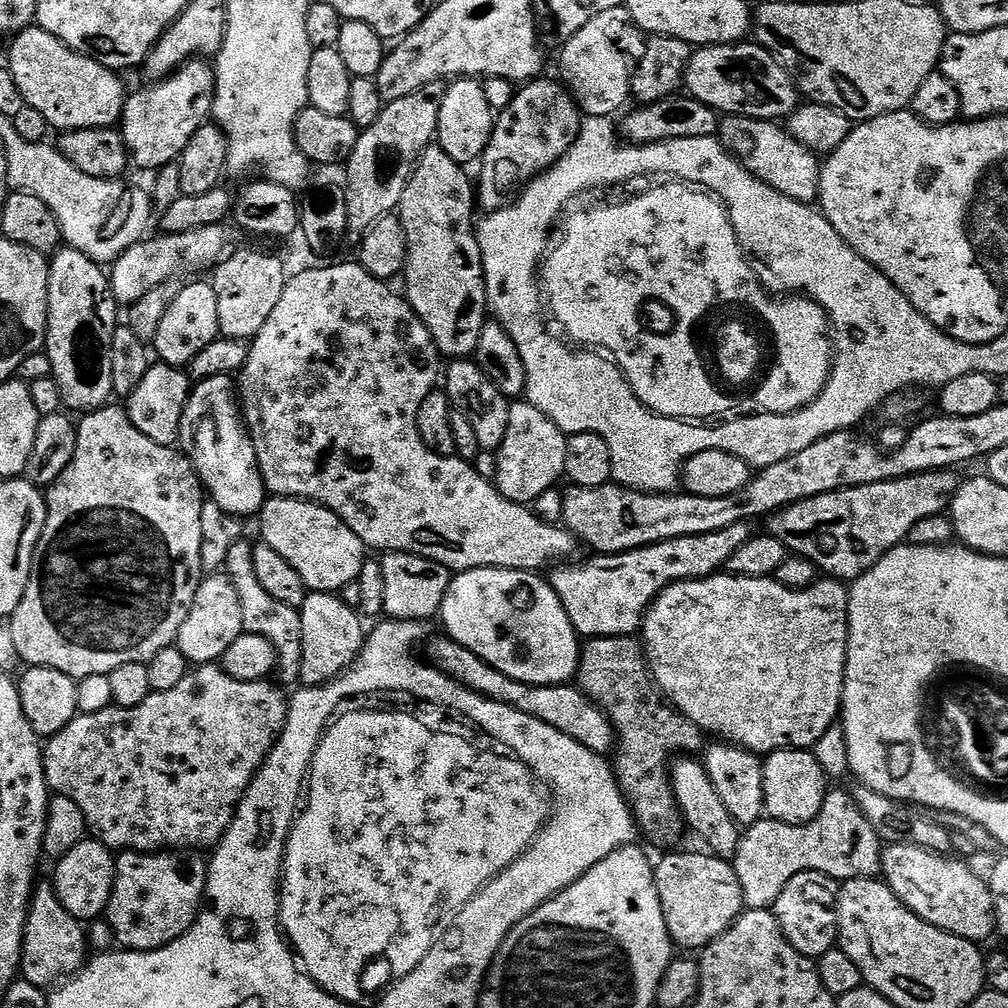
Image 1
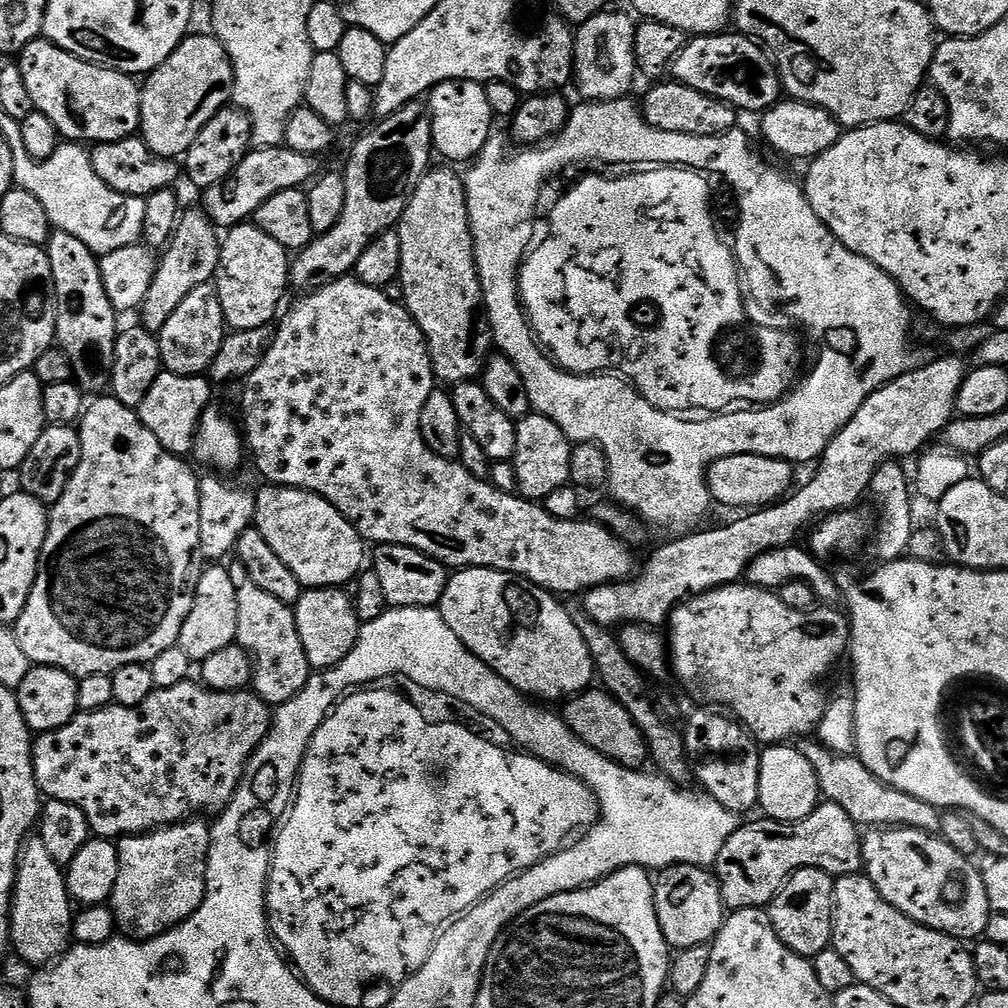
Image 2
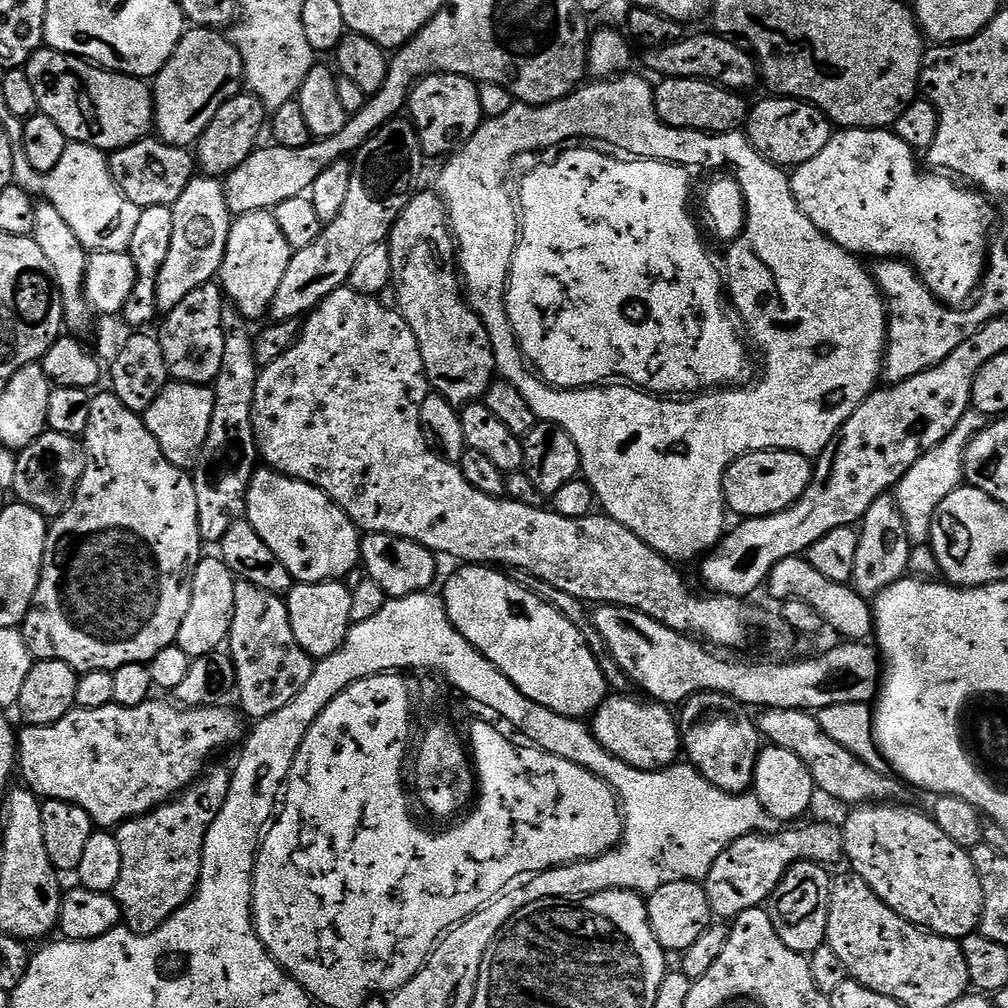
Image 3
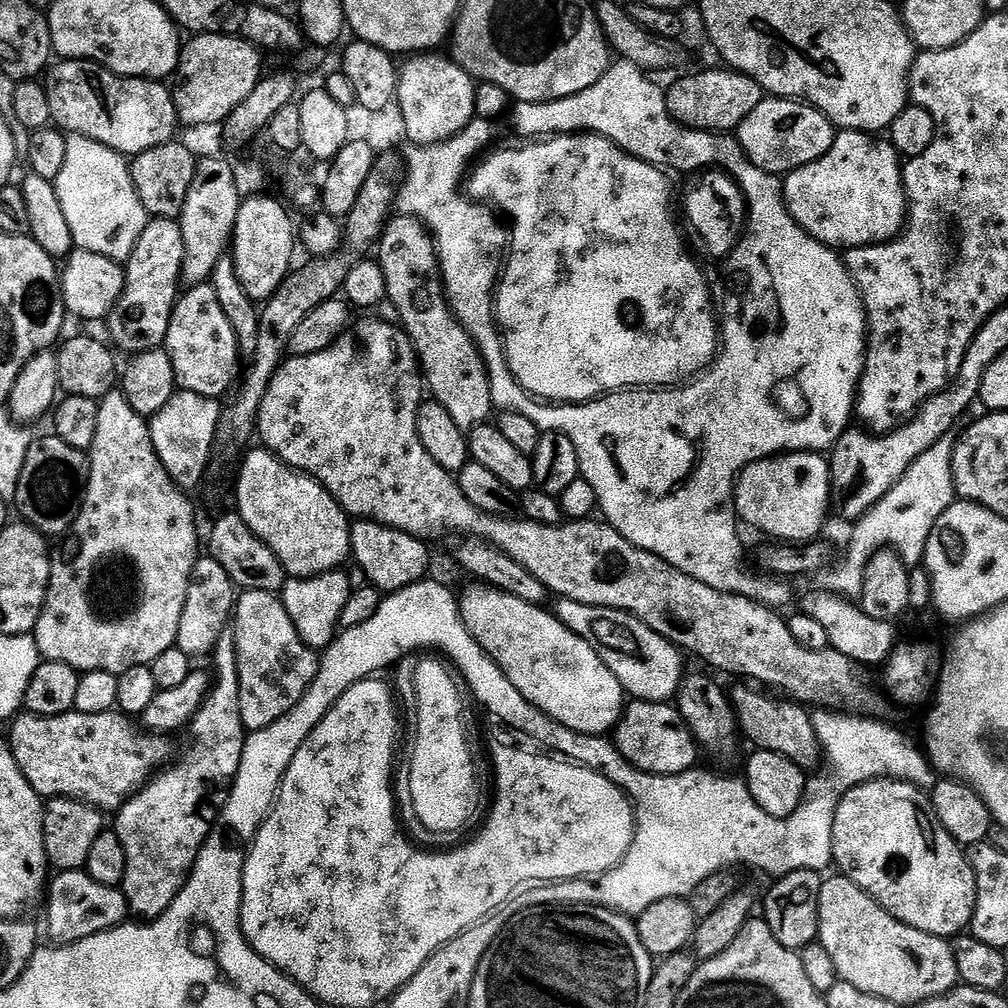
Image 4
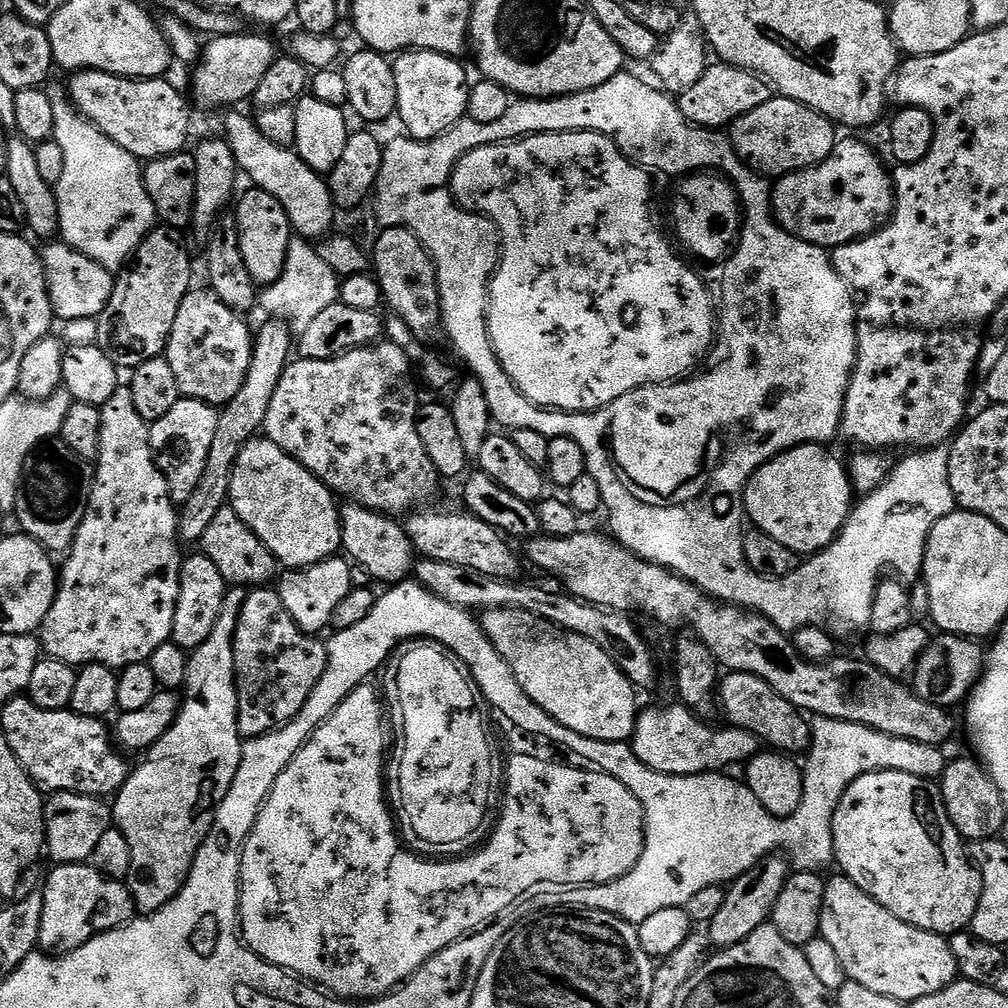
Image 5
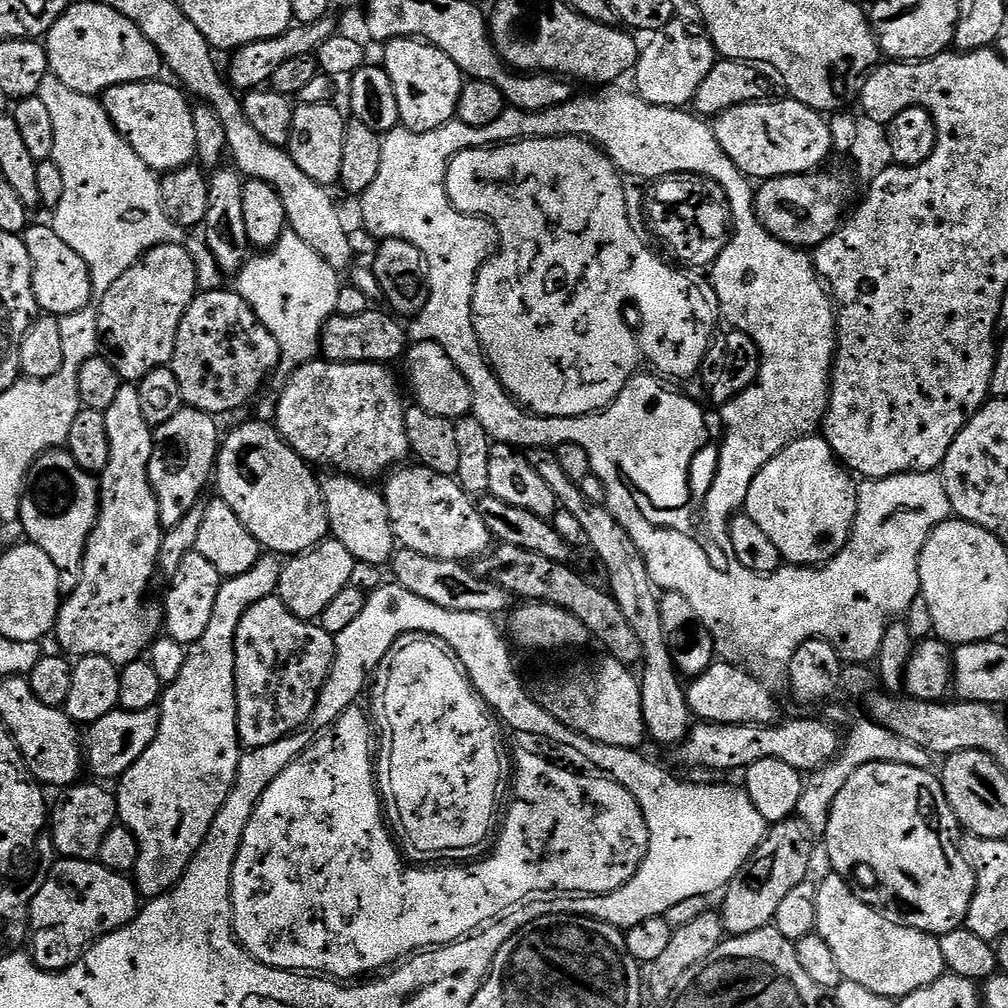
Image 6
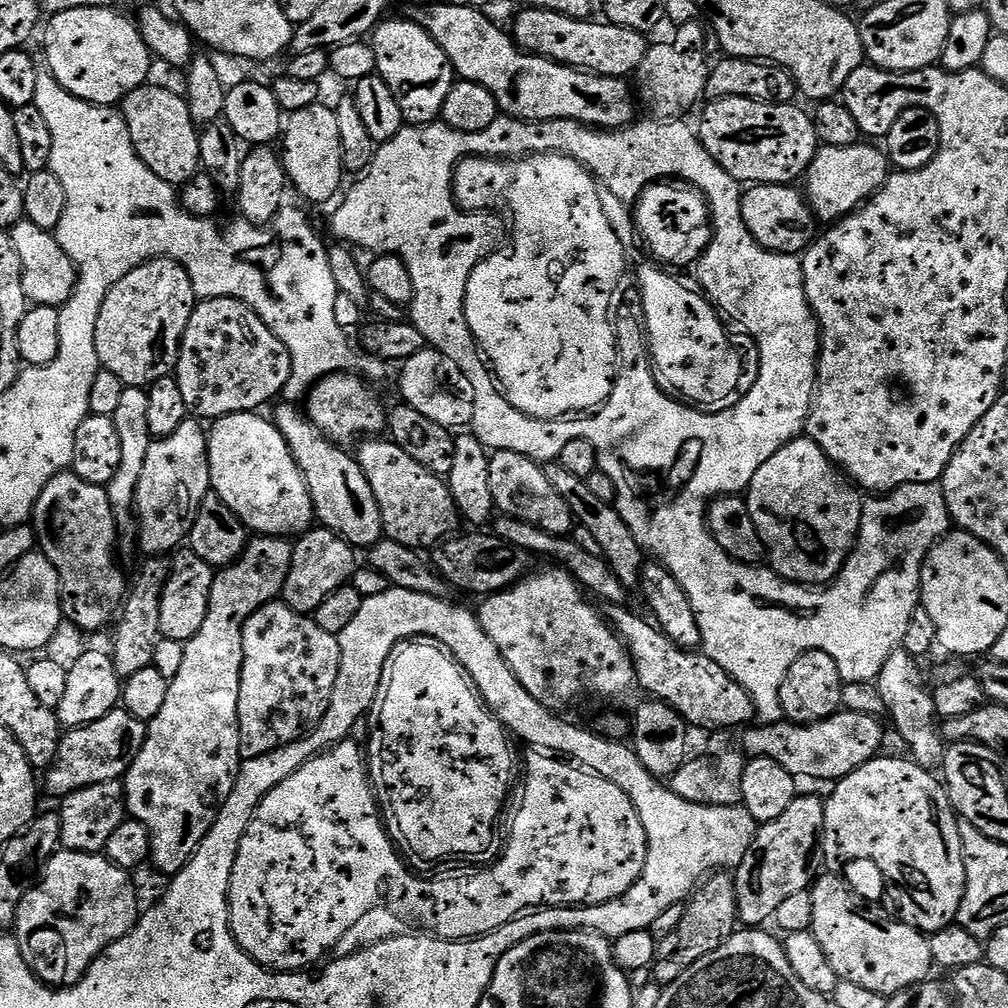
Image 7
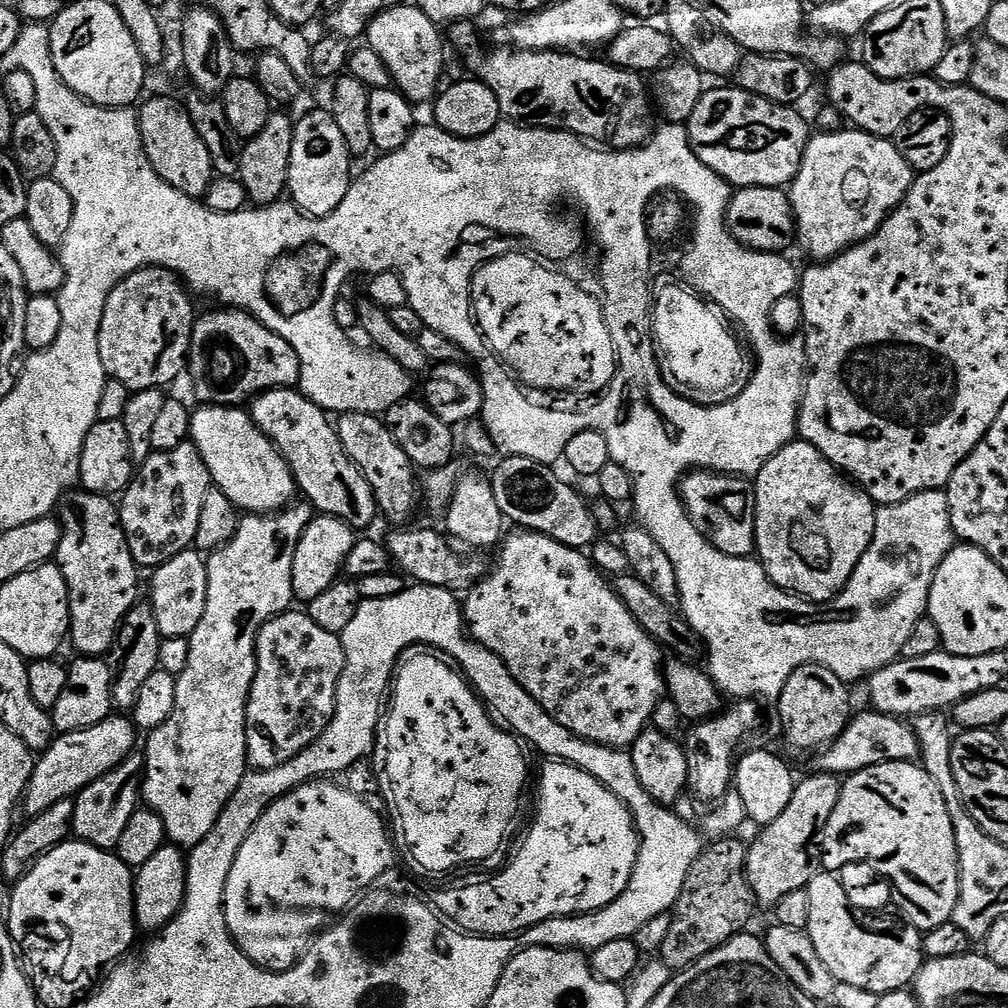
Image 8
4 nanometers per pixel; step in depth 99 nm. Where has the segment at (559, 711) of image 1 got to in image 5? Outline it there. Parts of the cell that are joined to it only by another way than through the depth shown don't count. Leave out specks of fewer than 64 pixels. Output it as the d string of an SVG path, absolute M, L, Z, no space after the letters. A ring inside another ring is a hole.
M679 702L669 708L648 708L636 717L631 745L638 762L650 770L671 776L700 776L704 772L724 772L731 764L747 765L759 756L762 742L750 730L731 726L715 728L707 719L698 717Z

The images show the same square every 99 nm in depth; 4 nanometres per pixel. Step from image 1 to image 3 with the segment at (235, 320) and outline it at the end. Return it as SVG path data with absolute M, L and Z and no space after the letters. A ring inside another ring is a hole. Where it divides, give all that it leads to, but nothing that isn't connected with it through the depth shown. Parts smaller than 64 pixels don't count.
M255 212L233 219L218 283L227 303L234 305L244 315L245 321L260 320L271 313L274 294L278 294L278 286L282 286L282 277L286 274L286 266L290 266L293 251L290 242L286 242L286 234L278 230L278 222L272 212Z

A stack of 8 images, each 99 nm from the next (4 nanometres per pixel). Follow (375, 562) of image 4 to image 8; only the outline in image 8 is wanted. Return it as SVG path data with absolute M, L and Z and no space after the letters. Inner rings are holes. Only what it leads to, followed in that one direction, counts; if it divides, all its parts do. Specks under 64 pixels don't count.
M271 388L269 392L261 392L251 401L250 415L252 421L262 430L262 434L266 434L268 441L282 454L282 458L290 466L297 489L317 513L338 518L357 530L368 528L378 520L376 499L370 490L370 482L366 482L362 470L358 470L356 463L344 453L333 421L329 419L324 409L310 402L310 398L303 396L296 388Z

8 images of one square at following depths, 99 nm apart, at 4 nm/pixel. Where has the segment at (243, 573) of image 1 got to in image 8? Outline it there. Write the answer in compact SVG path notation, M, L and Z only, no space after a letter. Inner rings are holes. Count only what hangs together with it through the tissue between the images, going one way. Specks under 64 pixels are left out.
M286 611L281 616L275 616L273 620L265 622L261 626L260 633L256 639L256 677L252 683L252 689L248 695L248 705L246 706L246 746L248 747L248 767L252 770L273 768L274 766L282 766L286 762L290 762L290 758L302 754L302 750L310 747L324 733L326 726L330 726L330 722L334 718L336 691L338 690L338 682L342 678L342 670L344 669L343 639L337 633L322 630L322 626L318 626L318 622L314 622L308 617L307 611L296 611Z

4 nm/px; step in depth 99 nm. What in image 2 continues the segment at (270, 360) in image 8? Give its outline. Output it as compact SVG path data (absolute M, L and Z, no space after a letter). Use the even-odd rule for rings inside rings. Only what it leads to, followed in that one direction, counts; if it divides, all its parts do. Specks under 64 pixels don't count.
M209 282L190 290L178 310L170 314L166 326L158 334L163 371L183 376L204 376L219 356L219 348L226 337L226 325L222 314L222 302L218 298L215 283Z

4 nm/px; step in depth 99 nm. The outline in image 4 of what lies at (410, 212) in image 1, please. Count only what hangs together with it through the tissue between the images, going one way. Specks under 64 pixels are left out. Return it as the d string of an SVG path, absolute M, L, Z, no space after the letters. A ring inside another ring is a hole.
M396 214L384 226L384 235L378 241L379 252L378 263L382 266L382 274L386 274L388 298L398 306L401 315L400 324L412 339L412 347L416 349L427 391L428 388L432 391L429 392L431 399L446 406L450 418L454 418L454 422L458 422L460 429L467 434L493 415L492 387L480 347L472 340L472 335L456 321L456 315L448 307L448 298L444 294L444 281L440 275L440 258L436 255L436 242L419 218Z

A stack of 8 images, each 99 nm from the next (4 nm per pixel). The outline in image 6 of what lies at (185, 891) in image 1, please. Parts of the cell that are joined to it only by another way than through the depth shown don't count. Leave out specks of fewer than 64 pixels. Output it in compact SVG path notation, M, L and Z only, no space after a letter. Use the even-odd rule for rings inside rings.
M261 555L260 561L246 574L227 577L218 590L218 598L214 601L214 615L206 625L206 634L198 638L187 649L186 666L182 666L182 674L173 684L167 685L158 705L160 709L160 725L154 742L119 777L120 789L115 789L116 814L119 823L138 838L138 862L134 873L137 893L144 898L166 896L173 886L186 874L194 854L202 846L210 826L214 826L214 818L218 818L218 810L226 802L230 790L236 781L242 745L238 726L236 725L236 655L234 654L234 638L238 634L238 622L242 622L242 614L254 606L254 602L262 602L262 598L273 595L280 581L282 564L275 555Z

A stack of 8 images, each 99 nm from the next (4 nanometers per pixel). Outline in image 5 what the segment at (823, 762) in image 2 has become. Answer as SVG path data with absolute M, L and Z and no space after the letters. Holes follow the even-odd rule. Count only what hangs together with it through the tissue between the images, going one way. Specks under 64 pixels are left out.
M728 672L725 677L718 684L718 704L722 712L724 708L724 716L728 719L725 721L731 727L750 730L750 734L754 734L769 749L781 754L803 753L811 745L811 723L806 719L805 713L795 708L786 698L782 698L778 690L774 690L754 674Z

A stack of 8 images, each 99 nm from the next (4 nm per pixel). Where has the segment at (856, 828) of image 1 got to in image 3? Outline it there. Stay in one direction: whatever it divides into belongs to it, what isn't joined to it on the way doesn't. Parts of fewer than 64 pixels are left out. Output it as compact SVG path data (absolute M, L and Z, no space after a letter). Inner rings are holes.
M808 824L805 828L800 826L788 826L785 832L780 832L777 836L773 834L753 834L738 838L725 852L714 862L714 866L709 870L706 879L703 881L706 890L706 898L710 902L710 910L713 917L724 922L735 920L738 914L742 914L751 908L759 908L772 897L774 889L780 885L780 880L784 873L793 864L801 860L811 860L813 864L832 866L836 859L844 856L844 833L839 827L832 824Z

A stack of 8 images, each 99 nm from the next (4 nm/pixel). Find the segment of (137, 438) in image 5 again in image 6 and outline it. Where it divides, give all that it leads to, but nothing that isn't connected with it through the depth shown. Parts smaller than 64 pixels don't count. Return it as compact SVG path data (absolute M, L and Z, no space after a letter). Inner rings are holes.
M132 382L121 383L114 402L104 412L106 434L110 434L110 462L106 470L99 473L100 513L96 519L96 528L88 539L88 549L84 555L81 578L73 592L67 593L61 603L60 613L56 615L54 637L65 648L69 657L101 656L118 666L141 659L151 648L153 640L162 632L162 612L159 607L148 608L144 599L148 596L148 587L152 579L157 579L158 550L166 531L160 525L158 498L152 489L148 477L148 467L152 457L154 430L142 418L142 398L139 387Z

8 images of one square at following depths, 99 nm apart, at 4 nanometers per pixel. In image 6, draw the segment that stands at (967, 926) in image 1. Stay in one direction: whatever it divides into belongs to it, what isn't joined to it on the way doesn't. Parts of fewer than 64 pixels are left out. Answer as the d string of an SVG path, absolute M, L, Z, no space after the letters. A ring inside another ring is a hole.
M882 763L862 766L853 774L850 782L846 782L846 786L842 786L838 798L834 798L828 825L824 833L822 833L822 840L824 840L825 846L828 847L828 860L832 863L831 871L835 875L848 878L851 877L850 874L855 868L869 868L876 875L877 882L886 891L893 892L912 911L902 916L903 923L907 924L909 928L917 928L939 938L945 936L950 930L958 930L959 928L965 927L968 919L968 911L976 893L976 872L972 869L965 849L962 847L962 829L956 820L956 815L950 806L950 802L946 798L944 788L940 784L939 775L933 774L926 768L915 768L914 766L906 766L905 764Z

